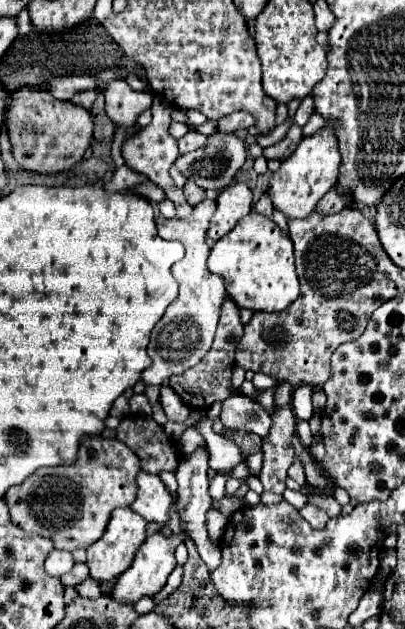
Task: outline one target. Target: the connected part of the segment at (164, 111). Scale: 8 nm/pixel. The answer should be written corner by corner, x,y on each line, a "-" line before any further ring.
156,96
154,104
152,104
152,122
146,128
142,128
134,138
130,138
130,140
124,142
124,146
122,146
122,158
124,158
124,162
126,162
128,168
132,168
138,174
144,174
148,180
152,180
154,184
158,184
166,192
166,196
176,204
178,216
188,216
192,212
192,206
186,202
182,188
174,186
174,182
172,182
172,178
168,174
168,170
172,168
174,160
180,156
176,140
166,132
166,128
170,124
170,112
172,112
172,106
166,104
166,100
162,100
160,96

